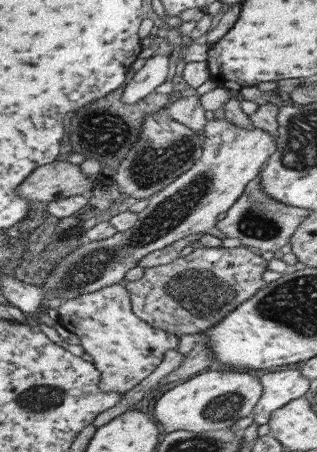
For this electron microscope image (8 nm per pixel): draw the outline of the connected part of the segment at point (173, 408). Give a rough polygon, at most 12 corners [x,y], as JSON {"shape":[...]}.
{"shape":[[207,371],[166,390],[162,434],[226,429],[259,400],[256,372]]}

